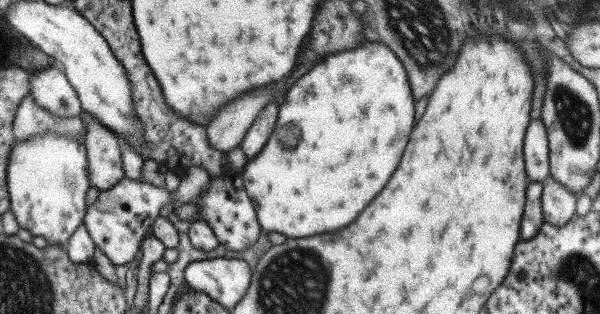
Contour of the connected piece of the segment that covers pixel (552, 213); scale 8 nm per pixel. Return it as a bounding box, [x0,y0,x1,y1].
[540,177,576,226]

